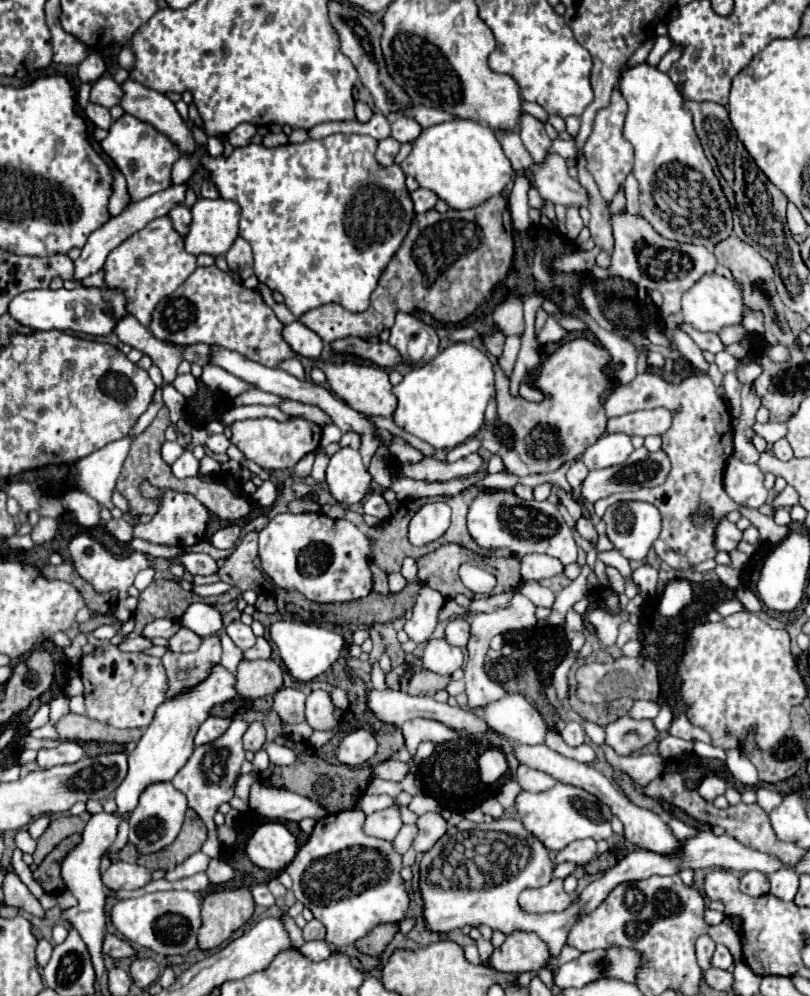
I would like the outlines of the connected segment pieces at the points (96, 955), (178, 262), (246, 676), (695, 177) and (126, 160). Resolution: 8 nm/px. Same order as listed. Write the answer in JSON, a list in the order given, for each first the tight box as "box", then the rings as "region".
[{"box":[61,812,119,980],"region":[[[101,812],[101,814],[93,814],[85,832],[83,832],[83,840],[77,844],[77,848],[63,860],[61,866],[61,874],[67,890],[71,890],[71,894],[77,898],[77,906],[71,910],[63,912],[63,918],[77,928],[77,932],[81,934],[81,938],[85,940],[95,972],[97,972],[97,980],[99,976],[105,972],[103,966],[103,936],[105,936],[105,886],[101,882],[101,874],[99,874],[99,862],[103,858],[103,854],[109,850],[109,846],[113,844],[115,836],[117,836],[117,824],[119,824],[119,816]]]},{"box":[105,220,197,326],"region":[[[155,220],[155,222],[149,222],[143,230],[135,232],[133,236],[129,236],[123,244],[119,244],[119,248],[111,250],[107,260],[105,260],[105,284],[107,288],[111,290],[121,290],[127,298],[127,312],[137,318],[143,326],[149,326],[151,322],[151,312],[155,310],[155,306],[159,304],[159,300],[163,300],[165,296],[169,296],[177,286],[181,286],[187,276],[197,268],[197,262],[195,262],[195,256],[193,254],[187,254],[185,248],[183,248],[183,240],[181,236],[173,230],[173,224],[171,220]]]},{"box":[237,660,283,698],"region":[[[241,660],[237,666],[237,692],[243,698],[263,698],[283,688],[283,670],[273,660]]]},{"box":[619,64,733,248],"region":[[[639,64],[629,70],[621,70],[621,80],[619,88],[623,98],[627,100],[627,118],[625,118],[625,138],[633,144],[635,148],[635,178],[639,182],[639,206],[641,206],[641,216],[665,238],[677,240],[677,242],[687,242],[687,244],[701,244],[705,248],[715,248],[721,240],[731,236],[733,232],[733,214],[727,198],[723,196],[721,184],[709,164],[709,160],[703,154],[703,146],[695,134],[693,128],[693,118],[691,112],[685,108],[681,94],[677,92],[675,84],[671,78],[649,66],[649,64]]]},{"box":[101,114,181,202],"region":[[[123,114],[119,120],[111,124],[107,138],[101,140],[101,148],[125,176],[127,194],[131,202],[137,202],[155,192],[167,190],[171,186],[171,166],[181,158],[181,152],[179,148],[175,148],[175,142],[171,142],[161,132],[157,132],[151,124],[131,114]]]}]

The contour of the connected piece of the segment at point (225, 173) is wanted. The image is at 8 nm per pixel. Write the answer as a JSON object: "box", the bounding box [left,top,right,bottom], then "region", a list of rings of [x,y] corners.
{"box":[203,134,415,318],"region":[[[331,134],[321,140],[309,138],[303,144],[285,144],[277,148],[265,148],[263,144],[249,144],[245,148],[235,148],[229,158],[219,156],[219,158],[209,158],[207,154],[203,156],[203,168],[219,188],[221,196],[227,200],[235,200],[241,206],[241,222],[239,222],[239,236],[245,238],[255,254],[255,276],[267,284],[271,290],[277,290],[285,296],[285,306],[299,318],[305,312],[319,308],[323,304],[341,304],[343,308],[351,312],[365,312],[369,308],[369,296],[377,288],[377,282],[381,278],[381,272],[385,270],[387,262],[391,256],[397,252],[401,242],[405,240],[405,234],[411,226],[411,220],[415,216],[413,212],[413,202],[409,198],[409,192],[405,188],[405,174],[397,164],[391,164],[389,168],[383,168],[375,162],[375,150],[377,150],[377,140],[371,136],[361,136],[361,134]]]}

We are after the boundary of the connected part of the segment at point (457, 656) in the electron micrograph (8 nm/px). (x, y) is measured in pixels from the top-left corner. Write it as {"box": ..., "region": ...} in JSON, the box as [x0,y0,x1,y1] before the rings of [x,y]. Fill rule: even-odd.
{"box":[423,638,463,676],"region":[[[433,638],[427,642],[423,650],[423,668],[435,672],[435,674],[445,674],[451,676],[455,670],[463,666],[463,650],[457,646],[449,646],[443,638]]]}

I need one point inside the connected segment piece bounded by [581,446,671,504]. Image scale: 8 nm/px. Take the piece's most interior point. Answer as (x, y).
(643, 468)

